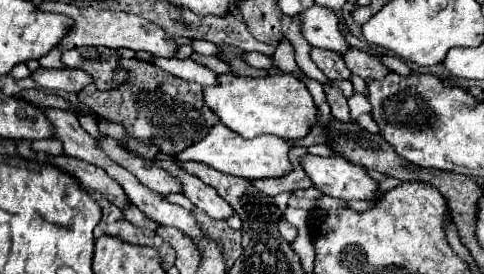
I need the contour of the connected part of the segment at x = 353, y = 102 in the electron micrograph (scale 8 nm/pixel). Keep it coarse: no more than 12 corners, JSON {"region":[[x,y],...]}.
{"region":[[359,93],[347,102],[351,121],[372,110],[368,99]]}

